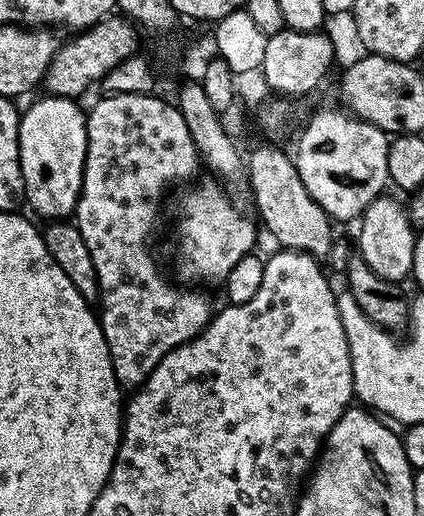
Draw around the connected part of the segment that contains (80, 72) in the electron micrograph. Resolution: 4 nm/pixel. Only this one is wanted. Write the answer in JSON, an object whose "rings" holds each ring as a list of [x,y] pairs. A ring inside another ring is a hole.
{"rings":[[[109,16],[102,18],[93,26],[87,27],[83,32],[72,36],[69,42],[65,41],[60,49],[56,51],[52,67],[49,68],[48,73],[42,79],[42,86],[49,95],[58,98],[70,98],[73,100],[79,99],[79,94],[84,94],[88,90],[88,86],[99,83],[109,71],[113,70],[122,60],[133,57],[137,53],[136,50],[140,46],[141,35],[138,33],[137,27],[129,22],[123,16]]]}

